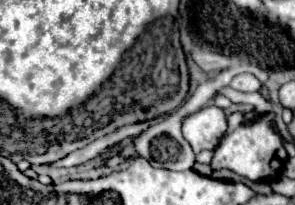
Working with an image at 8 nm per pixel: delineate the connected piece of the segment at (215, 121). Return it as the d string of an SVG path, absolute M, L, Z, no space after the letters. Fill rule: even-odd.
M216 105L202 107L200 111L188 115L182 121L182 135L192 145L194 153L200 153L202 149L212 149L224 133L226 133L226 115Z

